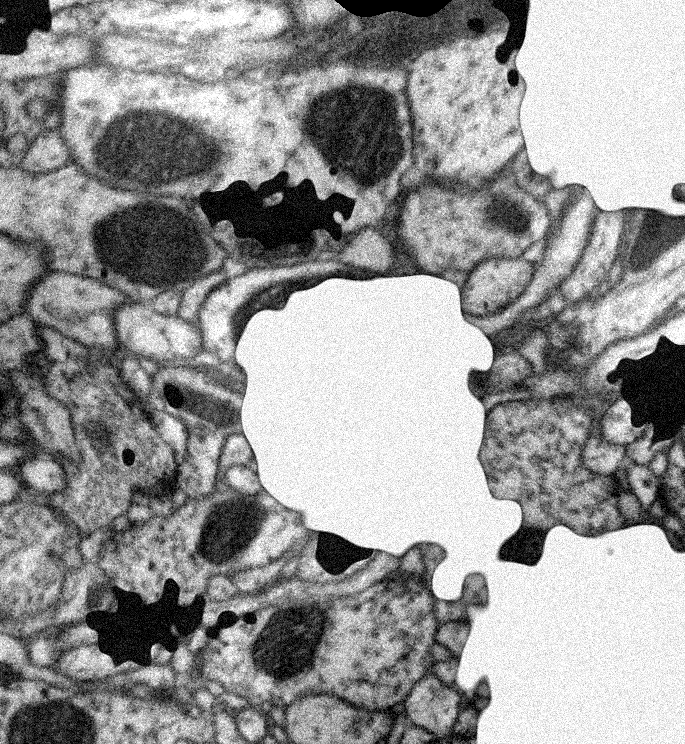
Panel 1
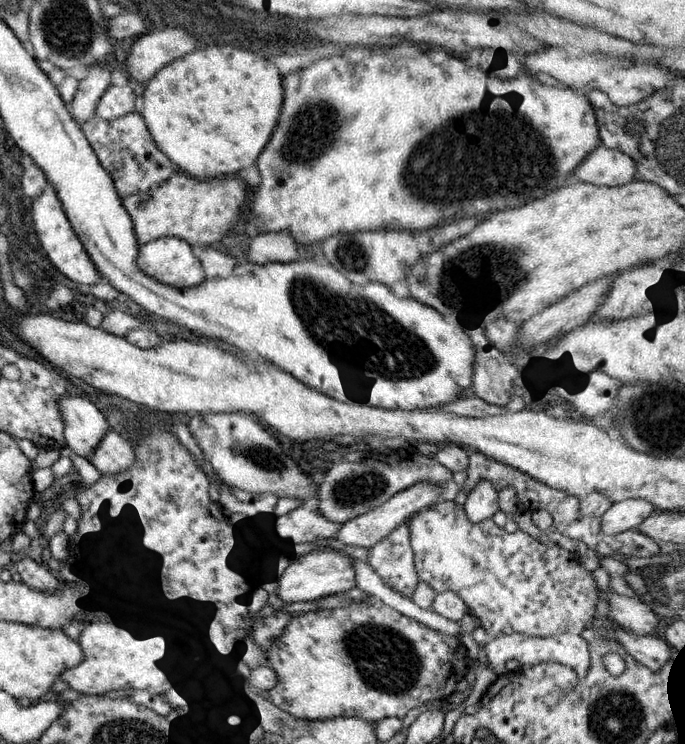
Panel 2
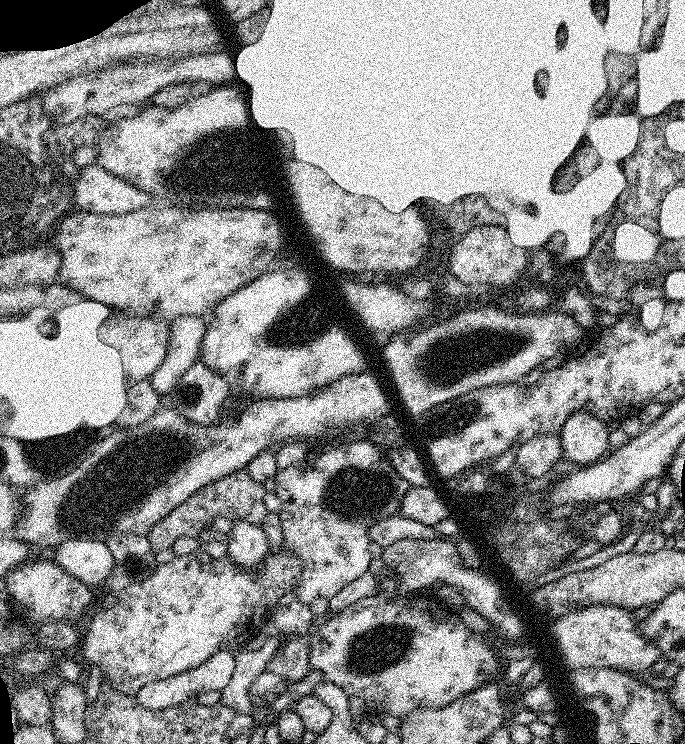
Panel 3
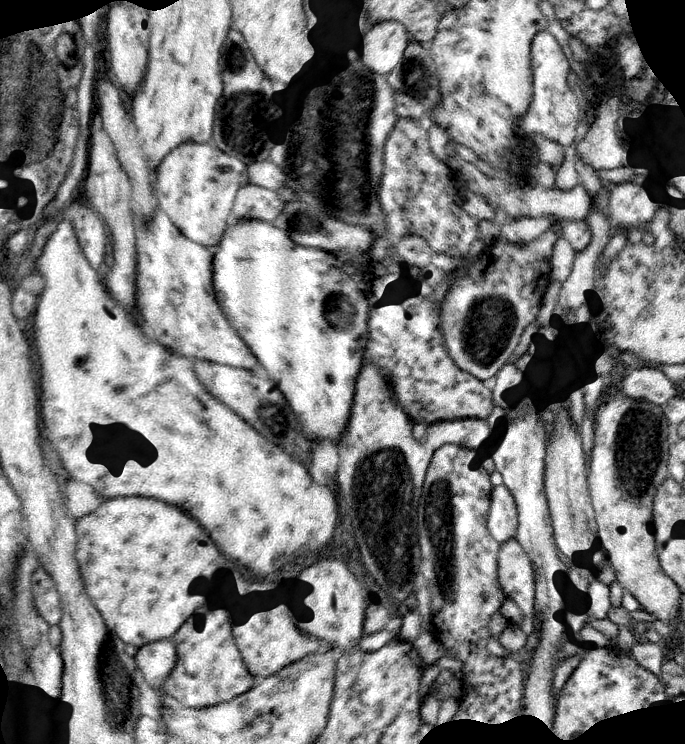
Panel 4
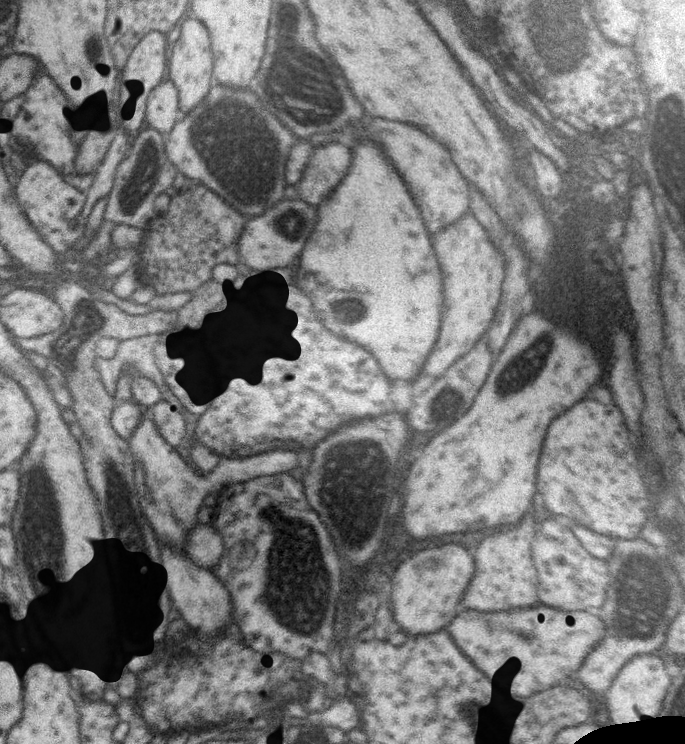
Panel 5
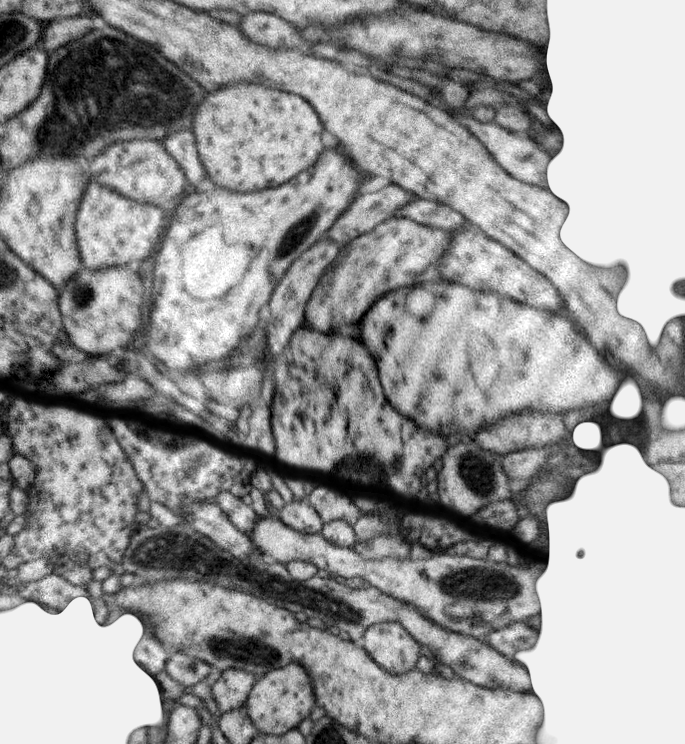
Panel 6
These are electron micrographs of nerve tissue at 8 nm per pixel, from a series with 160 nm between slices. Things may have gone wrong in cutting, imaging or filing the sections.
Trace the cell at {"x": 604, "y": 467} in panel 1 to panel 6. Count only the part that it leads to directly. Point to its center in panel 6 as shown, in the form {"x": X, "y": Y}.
{"x": 242, "y": 517}

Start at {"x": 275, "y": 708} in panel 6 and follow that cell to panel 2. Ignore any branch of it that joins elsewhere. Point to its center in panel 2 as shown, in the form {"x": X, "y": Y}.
{"x": 367, "y": 664}

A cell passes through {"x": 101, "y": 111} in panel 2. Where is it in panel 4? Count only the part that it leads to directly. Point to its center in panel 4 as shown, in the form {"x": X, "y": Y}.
{"x": 153, "y": 662}

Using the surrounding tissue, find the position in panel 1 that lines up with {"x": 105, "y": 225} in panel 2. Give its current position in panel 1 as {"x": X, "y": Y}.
{"x": 572, "y": 236}

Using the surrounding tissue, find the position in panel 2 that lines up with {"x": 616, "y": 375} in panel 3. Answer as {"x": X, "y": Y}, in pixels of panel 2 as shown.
{"x": 49, "y": 404}

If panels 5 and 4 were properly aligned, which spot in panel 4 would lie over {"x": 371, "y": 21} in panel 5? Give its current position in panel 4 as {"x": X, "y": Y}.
{"x": 176, "y": 75}

